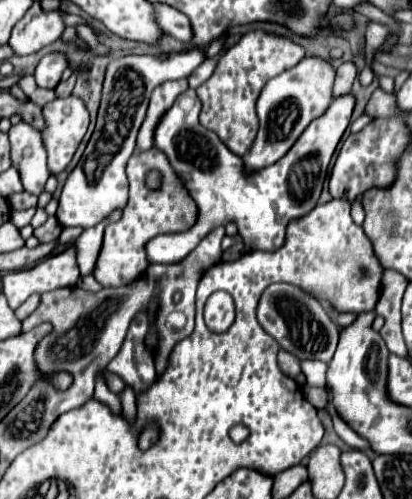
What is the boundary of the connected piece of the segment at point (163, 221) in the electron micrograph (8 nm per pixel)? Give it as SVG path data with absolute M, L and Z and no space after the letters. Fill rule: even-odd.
M156 147L134 153L128 161L128 181L130 181L130 199L124 207L120 221L110 223L104 231L104 245L94 269L94 277L102 287L120 287L134 281L148 267L148 259L144 255L144 245L152 237L160 233L180 233L191 228L198 217L196 203L188 197L184 189L176 191L176 175L168 165L168 158ZM150 171L158 171L162 175L162 187L150 189L144 179Z

